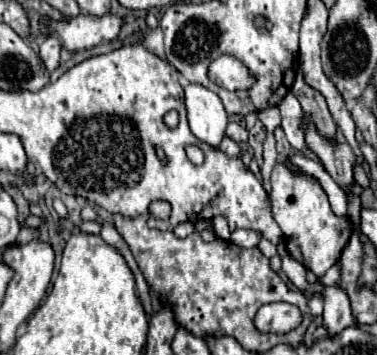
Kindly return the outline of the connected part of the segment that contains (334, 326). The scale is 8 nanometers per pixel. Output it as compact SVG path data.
M320 285L320 287L324 289L324 315L322 315L322 325L326 327L328 337L336 337L340 331L344 331L344 329L356 325L354 319L352 319L352 313L350 313L350 301L348 301L344 289L326 287L326 285Z

